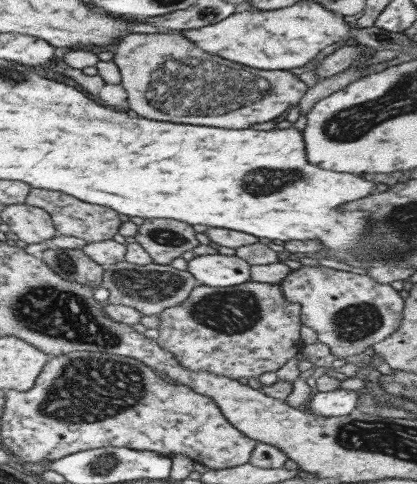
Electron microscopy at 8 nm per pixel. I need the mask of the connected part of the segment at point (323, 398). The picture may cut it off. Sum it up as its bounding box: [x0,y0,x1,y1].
[308,389,359,417]

